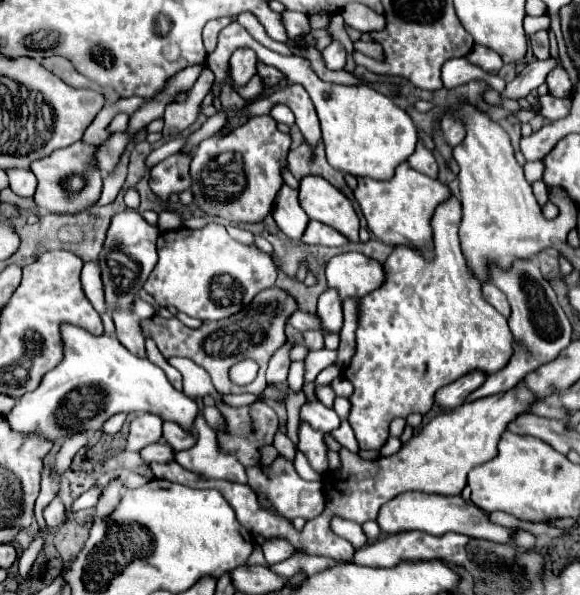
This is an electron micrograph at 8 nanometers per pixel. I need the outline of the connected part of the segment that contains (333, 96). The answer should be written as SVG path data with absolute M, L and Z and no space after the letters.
M255 42L255 50L261 62L281 70L287 80L299 82L309 92L323 132L323 144L327 150L327 160L333 168L349 172L353 176L369 176L373 180L389 180L395 168L405 162L417 146L417 128L411 116L395 104L395 100L367 84L361 86L341 86L333 82L323 82L309 66L305 58L281 56L267 50Z

